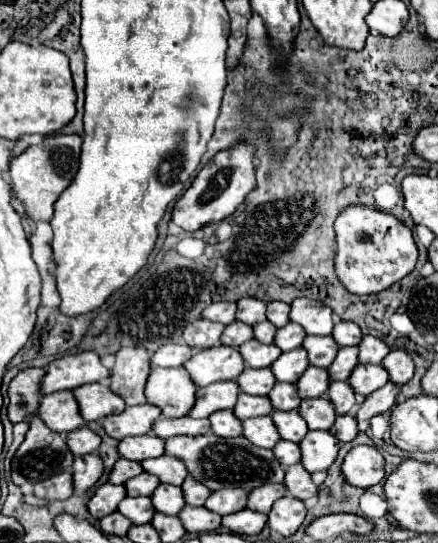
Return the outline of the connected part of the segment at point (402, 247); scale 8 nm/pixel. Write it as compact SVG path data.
M348 206L336 218L334 228L338 240L334 260L336 274L352 294L374 294L386 290L410 274L418 262L418 248L412 230L388 212L368 206Z

